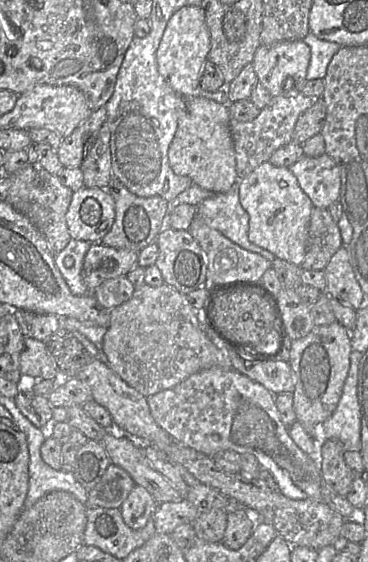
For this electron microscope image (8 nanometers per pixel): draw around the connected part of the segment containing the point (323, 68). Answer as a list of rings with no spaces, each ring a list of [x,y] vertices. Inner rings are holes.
[[[311,31],[303,38],[310,50],[311,57],[307,69],[307,80],[323,79],[333,56],[342,47],[340,44],[319,39]]]

